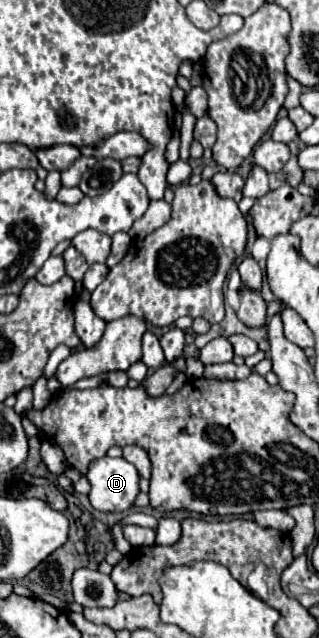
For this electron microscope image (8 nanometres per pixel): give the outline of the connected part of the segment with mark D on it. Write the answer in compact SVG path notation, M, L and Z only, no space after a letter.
M102 456L90 462L86 478L90 482L90 502L102 512L128 510L138 496L138 470L124 458Z

